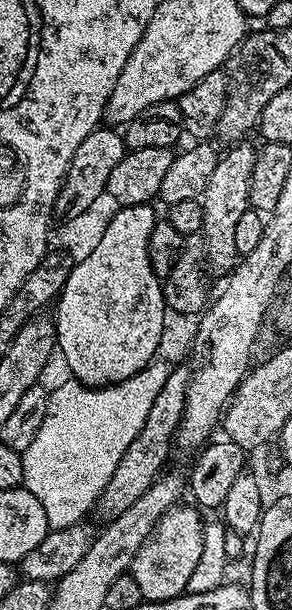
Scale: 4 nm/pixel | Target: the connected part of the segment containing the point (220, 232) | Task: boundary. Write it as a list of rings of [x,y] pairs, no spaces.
[[[249,141],[234,143],[229,151],[220,156],[215,170],[207,180],[207,189],[201,194],[203,205],[203,225],[199,234],[205,238],[205,257],[210,268],[228,273],[237,266],[239,256],[235,249],[235,229],[239,217],[250,210],[249,190],[251,189],[251,169],[255,169],[258,148],[252,147]]]

